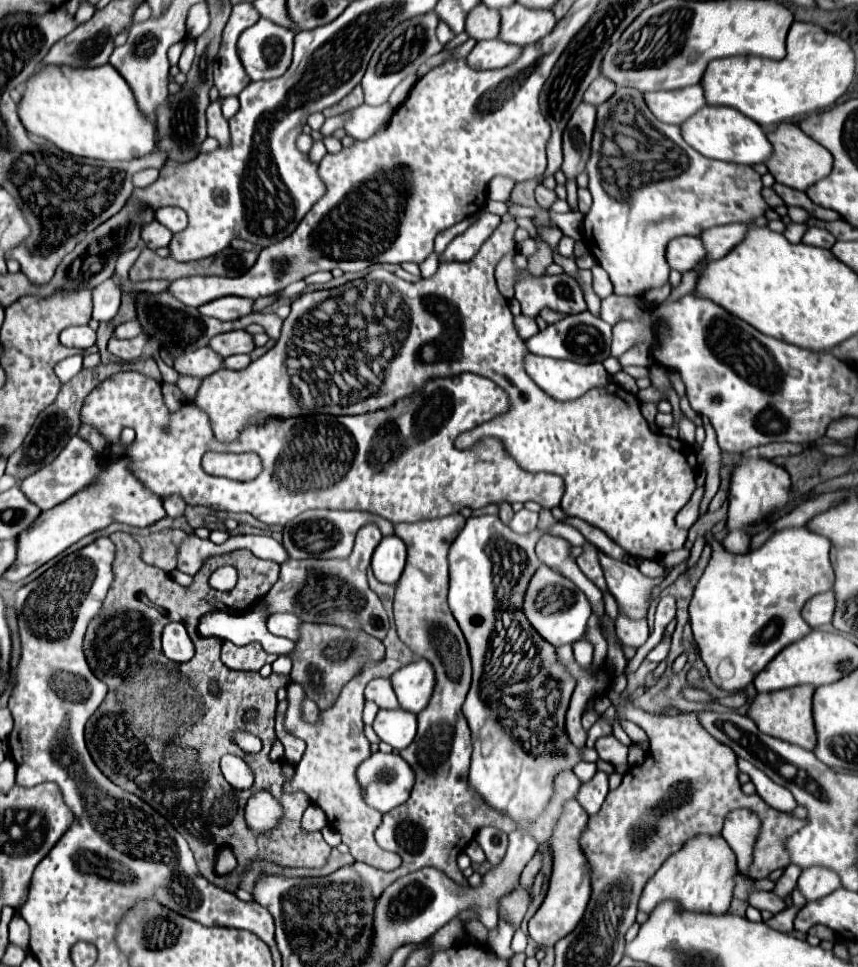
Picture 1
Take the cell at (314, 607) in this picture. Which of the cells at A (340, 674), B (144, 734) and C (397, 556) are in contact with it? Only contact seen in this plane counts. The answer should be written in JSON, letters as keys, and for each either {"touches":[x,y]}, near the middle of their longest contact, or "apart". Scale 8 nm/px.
{"A":{"touches":[337,627]},"B":{"touches":[274,582]},"C":{"touches":[376,546]}}

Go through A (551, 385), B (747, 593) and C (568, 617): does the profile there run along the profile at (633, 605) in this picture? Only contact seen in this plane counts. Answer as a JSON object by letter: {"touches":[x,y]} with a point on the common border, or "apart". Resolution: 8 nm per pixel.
{"A":"apart","B":"apart","C":"apart"}

